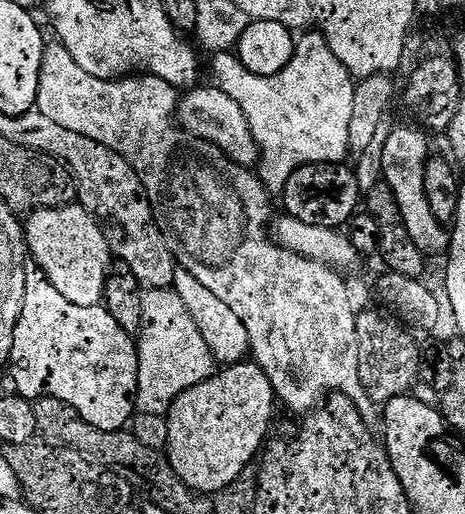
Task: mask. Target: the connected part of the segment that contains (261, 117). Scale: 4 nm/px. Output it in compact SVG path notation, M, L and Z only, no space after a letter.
M306 32L297 39L294 57L276 76L256 76L244 68L237 53L215 53L213 85L228 92L240 108L244 108L244 116L248 120L248 128L252 128L252 136L258 145L260 155L260 177L267 190L281 192L286 189L286 182L302 166L310 166L314 162L347 161L350 154L348 132L352 132L352 108L356 108L356 79L348 72L332 52L325 34Z

